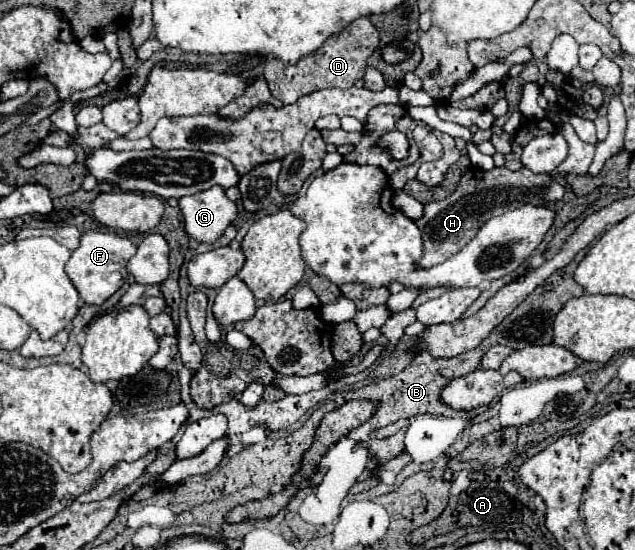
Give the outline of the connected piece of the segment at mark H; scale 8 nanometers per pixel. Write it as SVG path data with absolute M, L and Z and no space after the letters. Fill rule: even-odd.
M505 166L493 168L491 172L469 168L451 196L439 202L425 204L425 214L421 220L417 220L417 226L421 228L423 242L425 242L425 254L419 264L435 266L447 260L449 256L457 254L467 242L471 242L471 238L475 238L479 228L497 214L503 214L511 208L519 208L525 204L533 204L533 206L553 204L561 200L563 194L565 194L565 186L555 182L551 174L533 174L527 168L511 172Z

